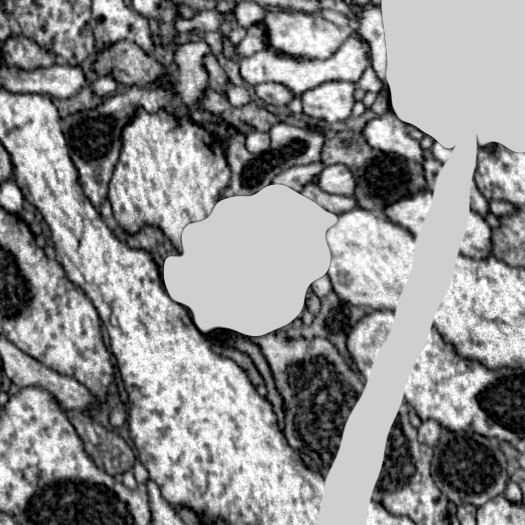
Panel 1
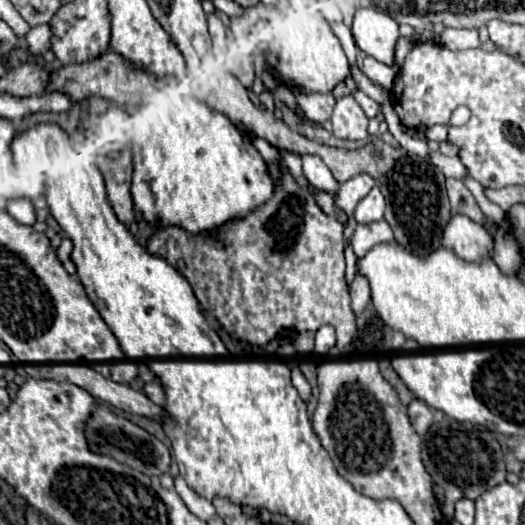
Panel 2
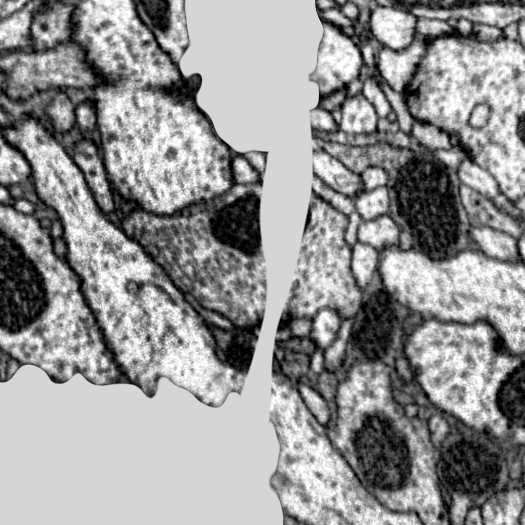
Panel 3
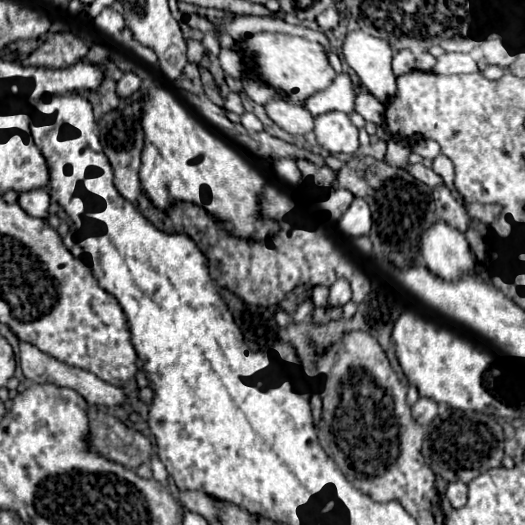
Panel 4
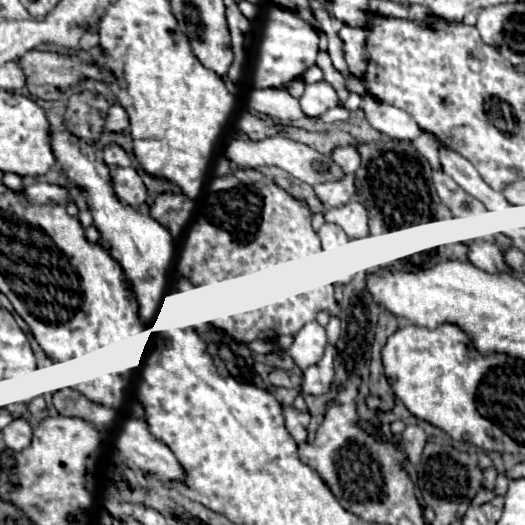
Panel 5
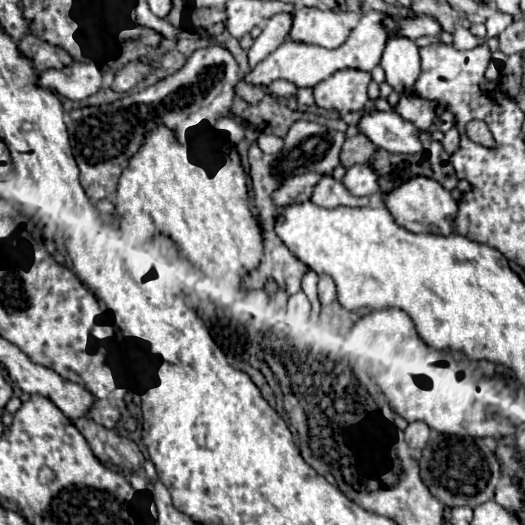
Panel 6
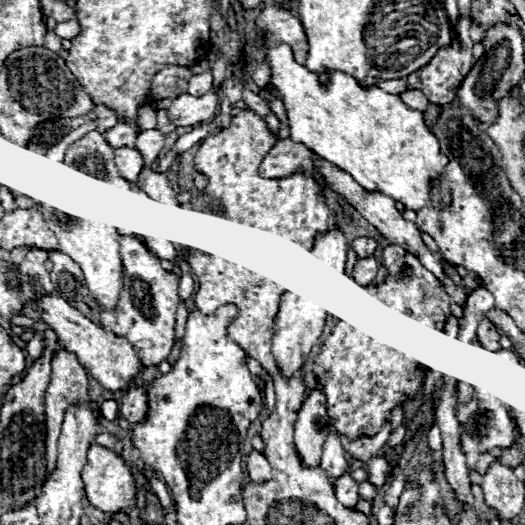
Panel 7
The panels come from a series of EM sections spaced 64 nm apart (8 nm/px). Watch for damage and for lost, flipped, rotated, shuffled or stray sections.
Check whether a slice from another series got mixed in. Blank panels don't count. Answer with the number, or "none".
7

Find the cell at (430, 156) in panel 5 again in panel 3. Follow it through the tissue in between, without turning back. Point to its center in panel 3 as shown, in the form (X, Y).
(457, 154)

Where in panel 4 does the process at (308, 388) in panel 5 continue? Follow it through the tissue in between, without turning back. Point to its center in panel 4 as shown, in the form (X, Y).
(318, 242)

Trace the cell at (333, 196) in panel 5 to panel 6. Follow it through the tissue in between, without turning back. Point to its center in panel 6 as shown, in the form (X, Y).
(361, 182)

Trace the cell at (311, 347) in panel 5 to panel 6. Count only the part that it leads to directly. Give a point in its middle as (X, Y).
(298, 309)

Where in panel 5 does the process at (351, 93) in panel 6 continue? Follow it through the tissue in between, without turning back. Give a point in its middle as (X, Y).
(321, 96)

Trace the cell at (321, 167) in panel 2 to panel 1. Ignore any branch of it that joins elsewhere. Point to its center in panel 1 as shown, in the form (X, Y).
(258, 142)

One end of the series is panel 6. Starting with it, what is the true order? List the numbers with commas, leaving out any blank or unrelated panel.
6, 1, 4, 2, 3, 5

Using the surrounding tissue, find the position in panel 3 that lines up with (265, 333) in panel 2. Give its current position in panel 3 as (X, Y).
(246, 313)

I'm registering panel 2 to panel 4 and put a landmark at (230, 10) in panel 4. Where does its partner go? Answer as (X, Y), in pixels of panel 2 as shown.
(252, 7)

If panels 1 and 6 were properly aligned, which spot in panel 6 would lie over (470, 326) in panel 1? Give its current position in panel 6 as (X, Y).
(448, 313)

